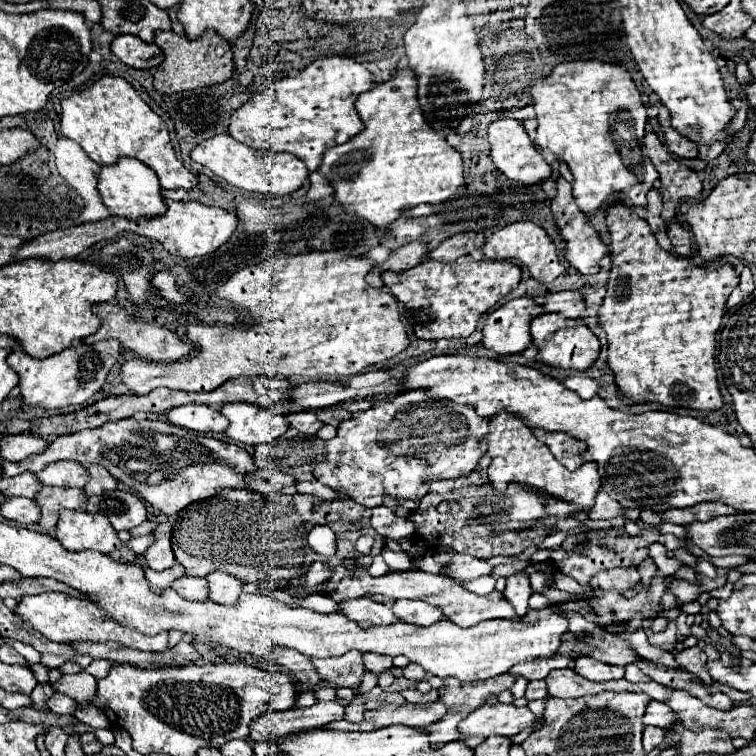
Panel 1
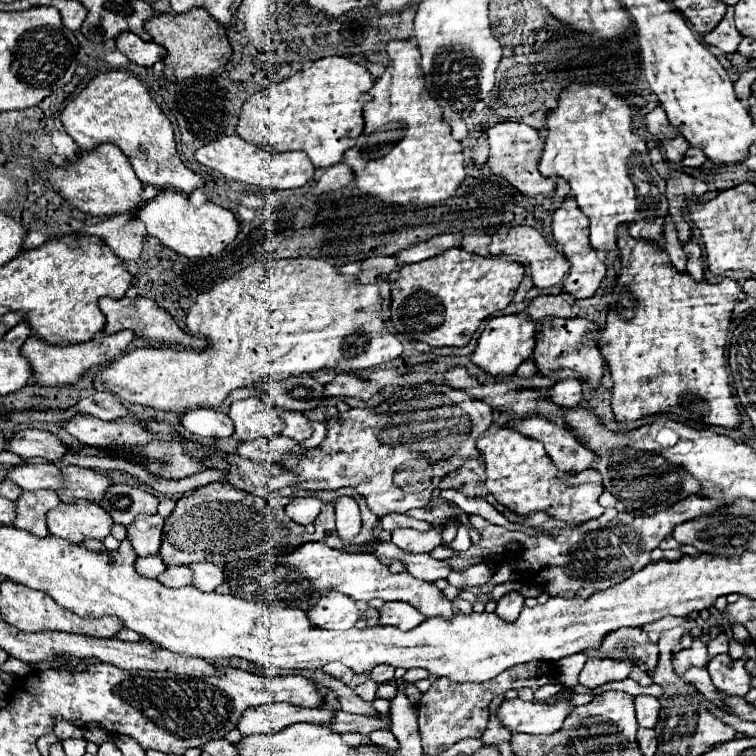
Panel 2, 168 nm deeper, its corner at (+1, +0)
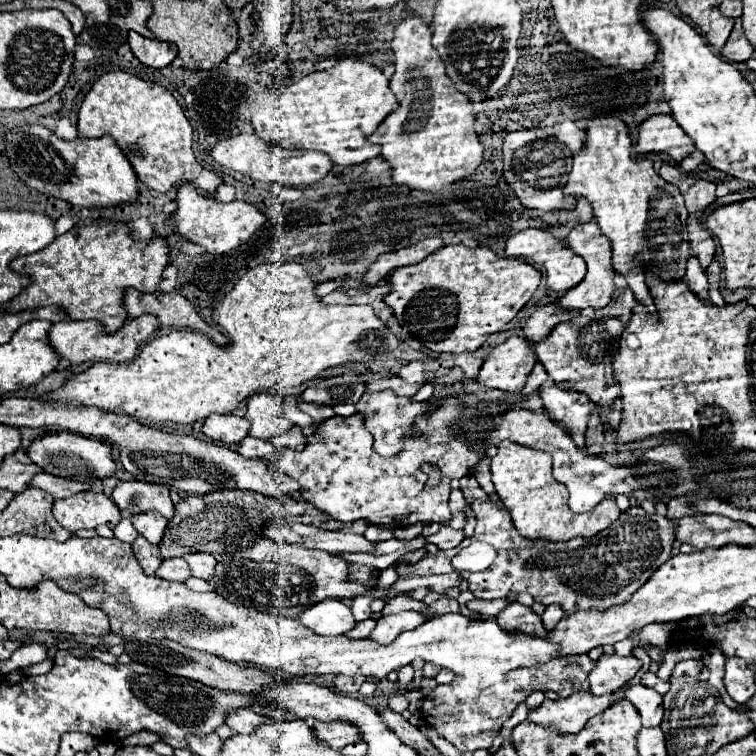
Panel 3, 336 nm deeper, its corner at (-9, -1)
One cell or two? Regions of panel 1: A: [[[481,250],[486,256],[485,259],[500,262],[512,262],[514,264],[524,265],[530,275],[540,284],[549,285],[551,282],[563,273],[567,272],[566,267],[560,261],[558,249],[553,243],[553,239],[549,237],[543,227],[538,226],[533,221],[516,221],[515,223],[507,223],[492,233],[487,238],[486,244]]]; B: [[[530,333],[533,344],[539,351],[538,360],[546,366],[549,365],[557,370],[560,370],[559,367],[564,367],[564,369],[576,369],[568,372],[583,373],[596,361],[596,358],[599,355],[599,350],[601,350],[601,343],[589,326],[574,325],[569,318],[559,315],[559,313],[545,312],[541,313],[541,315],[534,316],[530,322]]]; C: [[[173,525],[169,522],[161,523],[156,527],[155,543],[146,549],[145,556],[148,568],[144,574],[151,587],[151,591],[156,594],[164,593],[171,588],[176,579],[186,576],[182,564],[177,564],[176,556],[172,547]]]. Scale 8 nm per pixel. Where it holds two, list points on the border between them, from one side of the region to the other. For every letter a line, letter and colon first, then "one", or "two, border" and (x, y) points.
A: one
B: one
C: two, border (177, 564), (163, 570), (148, 568)

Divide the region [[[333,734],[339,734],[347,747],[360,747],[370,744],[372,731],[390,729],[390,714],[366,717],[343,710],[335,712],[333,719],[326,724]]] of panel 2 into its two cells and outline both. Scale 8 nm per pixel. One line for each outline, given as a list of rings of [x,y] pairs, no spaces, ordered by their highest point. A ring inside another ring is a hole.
[[[343,710],[335,712],[333,719],[326,724],[333,734],[370,734],[372,731],[390,729],[390,714],[366,717]]]
[[[341,734],[343,744],[347,747],[360,747],[362,745],[370,744],[368,734]]]

